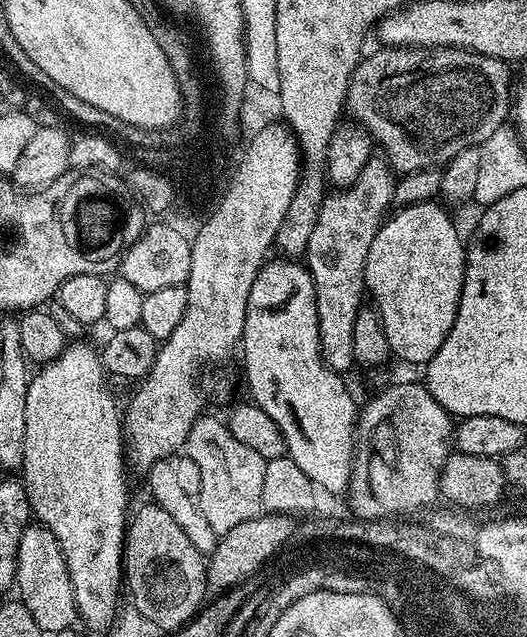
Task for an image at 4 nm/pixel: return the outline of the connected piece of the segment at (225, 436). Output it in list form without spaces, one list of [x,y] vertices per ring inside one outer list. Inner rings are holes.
[[[202,415],[195,427],[191,427],[191,435],[187,435],[184,452],[195,463],[195,467],[199,467],[196,480],[201,486],[195,489],[195,500],[207,523],[211,523],[217,534],[231,531],[231,527],[262,512],[265,457],[239,443],[222,418],[220,421],[217,417]]]

